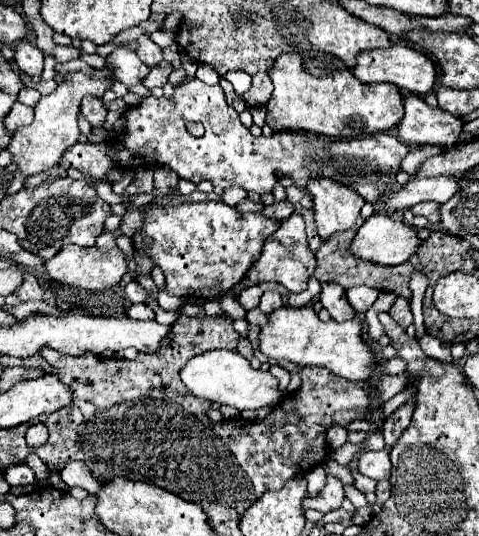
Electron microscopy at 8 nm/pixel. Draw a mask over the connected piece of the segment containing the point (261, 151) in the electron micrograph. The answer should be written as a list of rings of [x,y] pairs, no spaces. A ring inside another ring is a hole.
[[[187,79],[175,87],[171,99],[145,97],[125,113],[125,127],[109,145],[109,157],[121,169],[143,165],[167,165],[181,179],[201,183],[211,181],[219,189],[243,187],[253,193],[271,193],[279,175],[291,177],[297,187],[305,187],[313,177],[333,177],[351,185],[365,201],[375,203],[381,193],[393,189],[401,159],[409,147],[391,133],[375,133],[355,139],[329,139],[311,133],[279,131],[271,137],[253,137],[235,109],[225,101],[219,85],[211,87],[199,79]],[[187,121],[207,121],[205,135],[195,139],[187,133]]]

